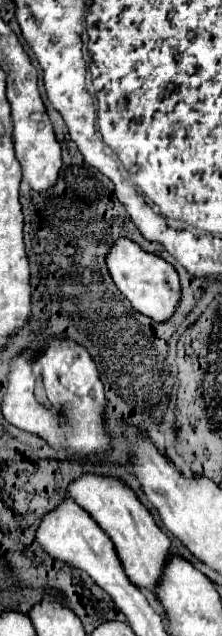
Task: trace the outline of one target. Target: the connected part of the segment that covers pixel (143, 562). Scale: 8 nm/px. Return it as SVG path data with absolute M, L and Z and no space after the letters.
M92 474L92 476L82 476L76 482L72 482L70 496L108 534L130 582L138 588L144 588L146 592L150 592L156 598L154 592L162 578L166 560L172 554L172 548L170 548L170 538L156 526L154 518L140 504L136 494L120 480Z

